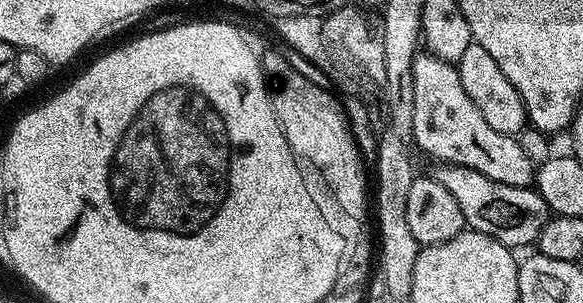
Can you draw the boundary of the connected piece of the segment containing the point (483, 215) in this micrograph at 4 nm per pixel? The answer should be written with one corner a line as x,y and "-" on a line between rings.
441,166
436,170
435,179
449,191
455,202
459,202
459,210
463,210
463,218
472,231
487,234
514,250
525,248
528,244
529,247
536,245
539,234
551,215
547,202
543,202
536,187
507,186
470,168

